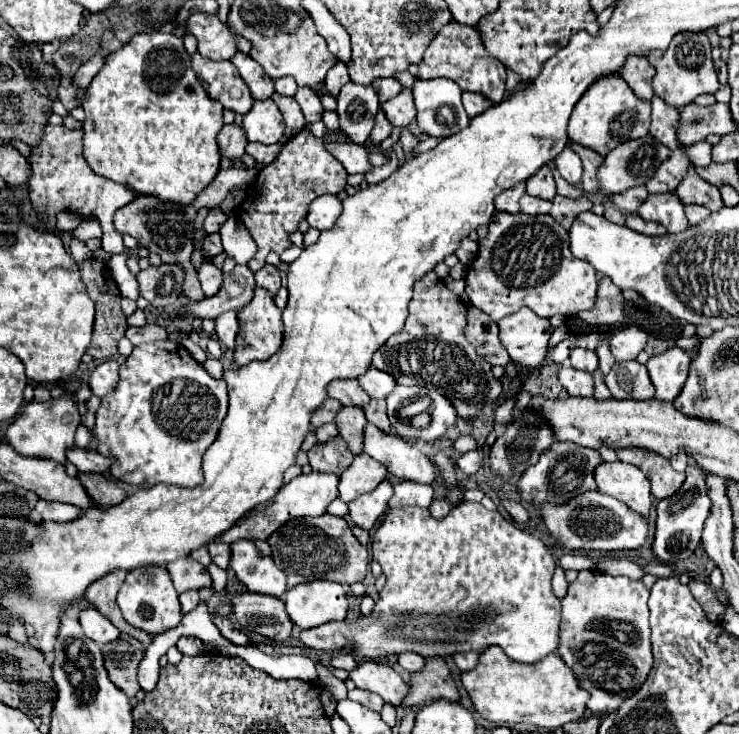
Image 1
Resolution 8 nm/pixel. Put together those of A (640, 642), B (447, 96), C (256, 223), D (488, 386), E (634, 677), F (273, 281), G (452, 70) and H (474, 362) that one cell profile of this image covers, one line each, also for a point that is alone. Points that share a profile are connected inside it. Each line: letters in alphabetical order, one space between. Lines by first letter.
A E
B
C
D H
F
G

